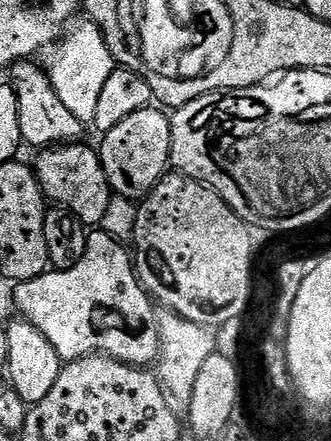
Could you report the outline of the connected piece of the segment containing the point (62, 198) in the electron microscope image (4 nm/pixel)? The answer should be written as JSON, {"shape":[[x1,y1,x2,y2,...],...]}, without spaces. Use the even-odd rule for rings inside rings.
{"shape":[[85,143,57,145,49,147,39,154,34,164,36,180,39,181,44,196,49,202,63,207,79,219,85,227,101,224,106,209,114,196,110,183,104,174,99,152]]}

